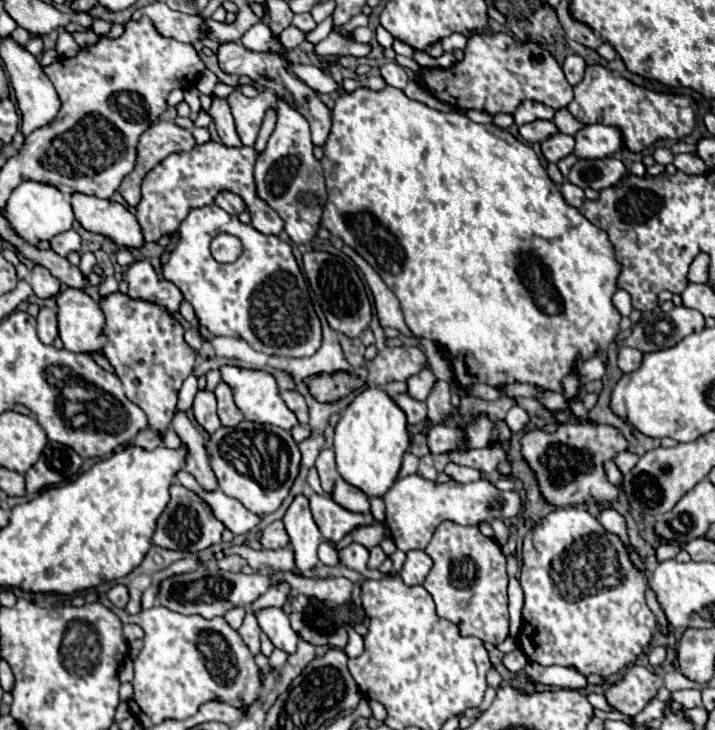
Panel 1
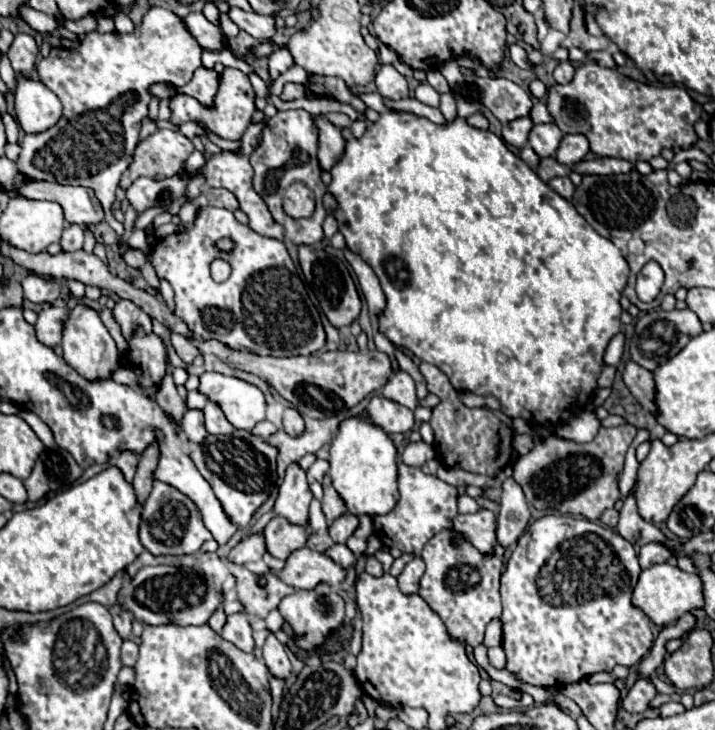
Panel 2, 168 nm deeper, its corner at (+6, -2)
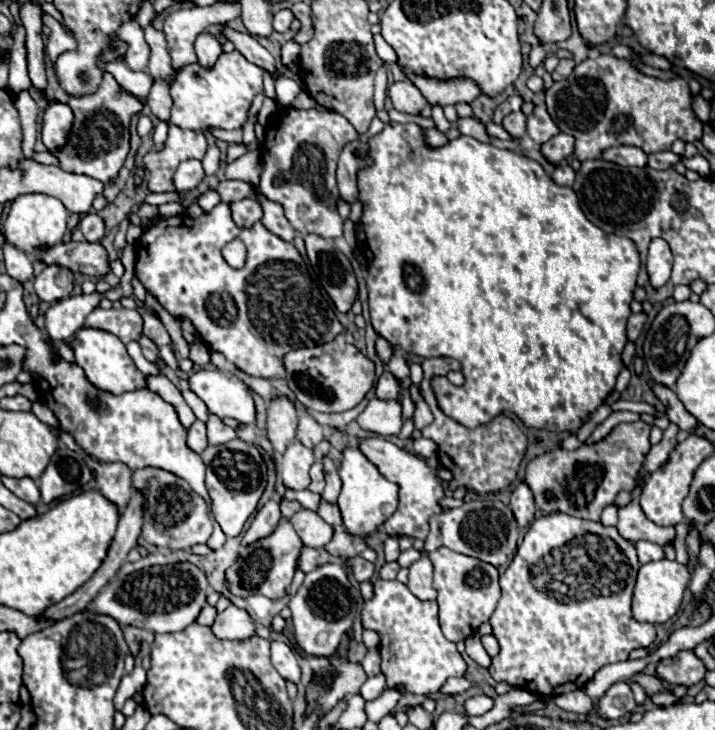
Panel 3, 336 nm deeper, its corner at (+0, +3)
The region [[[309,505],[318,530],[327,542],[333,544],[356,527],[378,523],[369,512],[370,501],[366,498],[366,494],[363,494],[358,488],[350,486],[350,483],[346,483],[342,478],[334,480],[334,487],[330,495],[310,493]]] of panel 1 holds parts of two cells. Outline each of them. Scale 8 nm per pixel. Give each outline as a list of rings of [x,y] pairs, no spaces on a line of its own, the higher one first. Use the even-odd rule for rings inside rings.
[[[344,479],[334,480],[334,487],[330,494],[335,503],[352,513],[367,514],[370,511],[370,501],[358,488],[350,486]]]
[[[310,493],[309,505],[318,530],[327,542],[333,544],[356,527],[378,523],[370,512],[367,514],[352,513],[340,507],[330,495],[325,493]]]

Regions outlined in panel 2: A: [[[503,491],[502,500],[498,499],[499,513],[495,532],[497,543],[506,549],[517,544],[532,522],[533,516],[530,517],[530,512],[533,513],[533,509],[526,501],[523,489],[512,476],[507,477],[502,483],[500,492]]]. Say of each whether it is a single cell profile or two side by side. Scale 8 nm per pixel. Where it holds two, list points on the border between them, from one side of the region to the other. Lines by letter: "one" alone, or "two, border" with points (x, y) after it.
A: one

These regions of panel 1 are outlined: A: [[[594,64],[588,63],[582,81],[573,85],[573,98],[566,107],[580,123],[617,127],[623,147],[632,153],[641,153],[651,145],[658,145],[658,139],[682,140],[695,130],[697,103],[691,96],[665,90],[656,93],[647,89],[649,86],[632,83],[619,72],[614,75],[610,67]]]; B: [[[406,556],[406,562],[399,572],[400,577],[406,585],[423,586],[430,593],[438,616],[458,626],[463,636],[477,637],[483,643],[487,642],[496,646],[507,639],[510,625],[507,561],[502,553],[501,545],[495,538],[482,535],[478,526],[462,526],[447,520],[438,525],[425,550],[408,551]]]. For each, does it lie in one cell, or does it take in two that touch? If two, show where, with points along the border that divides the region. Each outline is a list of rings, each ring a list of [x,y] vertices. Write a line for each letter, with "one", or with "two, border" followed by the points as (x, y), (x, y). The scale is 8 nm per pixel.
A: one
B: two, border (425, 550), (424, 552), (431, 559), (432, 565), (422, 583), (423, 585)

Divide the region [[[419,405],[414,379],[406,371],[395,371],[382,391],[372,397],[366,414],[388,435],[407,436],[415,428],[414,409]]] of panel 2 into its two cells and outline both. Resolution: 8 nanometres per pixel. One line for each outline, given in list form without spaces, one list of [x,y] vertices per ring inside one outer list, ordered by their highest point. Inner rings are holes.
[[[395,371],[381,392],[388,400],[396,401],[397,404],[404,405],[412,412],[419,405],[415,381],[406,371]]]
[[[382,392],[372,397],[365,410],[373,424],[379,425],[388,435],[403,434],[407,436],[415,428],[414,412],[388,400]]]

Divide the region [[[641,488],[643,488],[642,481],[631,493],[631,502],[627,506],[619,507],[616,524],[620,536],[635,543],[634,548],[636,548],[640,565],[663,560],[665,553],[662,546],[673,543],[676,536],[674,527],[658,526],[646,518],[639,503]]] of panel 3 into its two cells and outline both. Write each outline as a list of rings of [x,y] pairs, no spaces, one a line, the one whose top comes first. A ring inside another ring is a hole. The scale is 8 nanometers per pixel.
[[[640,481],[638,487],[631,493],[631,502],[618,510],[618,522],[616,529],[622,538],[636,543],[639,540],[647,540],[658,545],[673,543],[676,532],[674,527],[658,526],[648,520],[640,508],[639,496],[643,483]]]
[[[647,540],[636,542],[634,548],[636,548],[640,565],[650,563],[651,561],[663,560],[665,553],[662,546]]]

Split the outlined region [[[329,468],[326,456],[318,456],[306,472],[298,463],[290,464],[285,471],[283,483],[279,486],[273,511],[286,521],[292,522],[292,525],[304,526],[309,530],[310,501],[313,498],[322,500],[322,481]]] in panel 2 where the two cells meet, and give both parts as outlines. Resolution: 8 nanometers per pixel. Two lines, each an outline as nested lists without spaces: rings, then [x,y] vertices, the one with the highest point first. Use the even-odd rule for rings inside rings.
[[[318,456],[314,464],[306,470],[306,476],[308,480],[308,485],[310,486],[310,491],[313,493],[313,498],[318,500],[322,500],[323,497],[323,487],[322,481],[326,476],[328,470],[330,468],[330,464],[326,456]]]
[[[298,463],[290,464],[285,472],[273,511],[292,522],[292,525],[304,526],[309,530],[308,515],[313,493],[310,491],[306,473]]]

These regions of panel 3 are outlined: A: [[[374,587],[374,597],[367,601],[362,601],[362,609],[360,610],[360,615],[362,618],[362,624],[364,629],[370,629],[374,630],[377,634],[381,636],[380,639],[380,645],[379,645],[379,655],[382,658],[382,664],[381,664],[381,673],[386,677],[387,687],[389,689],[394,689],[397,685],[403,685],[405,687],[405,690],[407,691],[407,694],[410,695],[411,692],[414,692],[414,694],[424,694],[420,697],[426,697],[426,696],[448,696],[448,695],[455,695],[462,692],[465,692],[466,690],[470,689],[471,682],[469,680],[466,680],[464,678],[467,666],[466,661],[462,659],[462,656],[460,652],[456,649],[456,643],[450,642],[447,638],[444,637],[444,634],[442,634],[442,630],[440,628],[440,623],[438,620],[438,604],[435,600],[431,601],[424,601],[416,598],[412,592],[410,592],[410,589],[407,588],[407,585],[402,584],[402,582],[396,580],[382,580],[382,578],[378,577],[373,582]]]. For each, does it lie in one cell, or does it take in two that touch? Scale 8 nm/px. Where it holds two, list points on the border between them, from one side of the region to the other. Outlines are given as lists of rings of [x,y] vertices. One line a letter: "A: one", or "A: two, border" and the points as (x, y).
A: two, border (463, 677), (451, 676), (440, 687), (440, 695)

